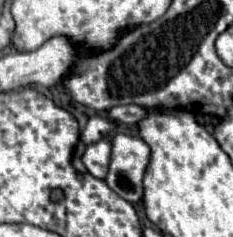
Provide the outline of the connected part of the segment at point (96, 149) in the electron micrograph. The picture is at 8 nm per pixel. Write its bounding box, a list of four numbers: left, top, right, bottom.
[81,138,111,179]

